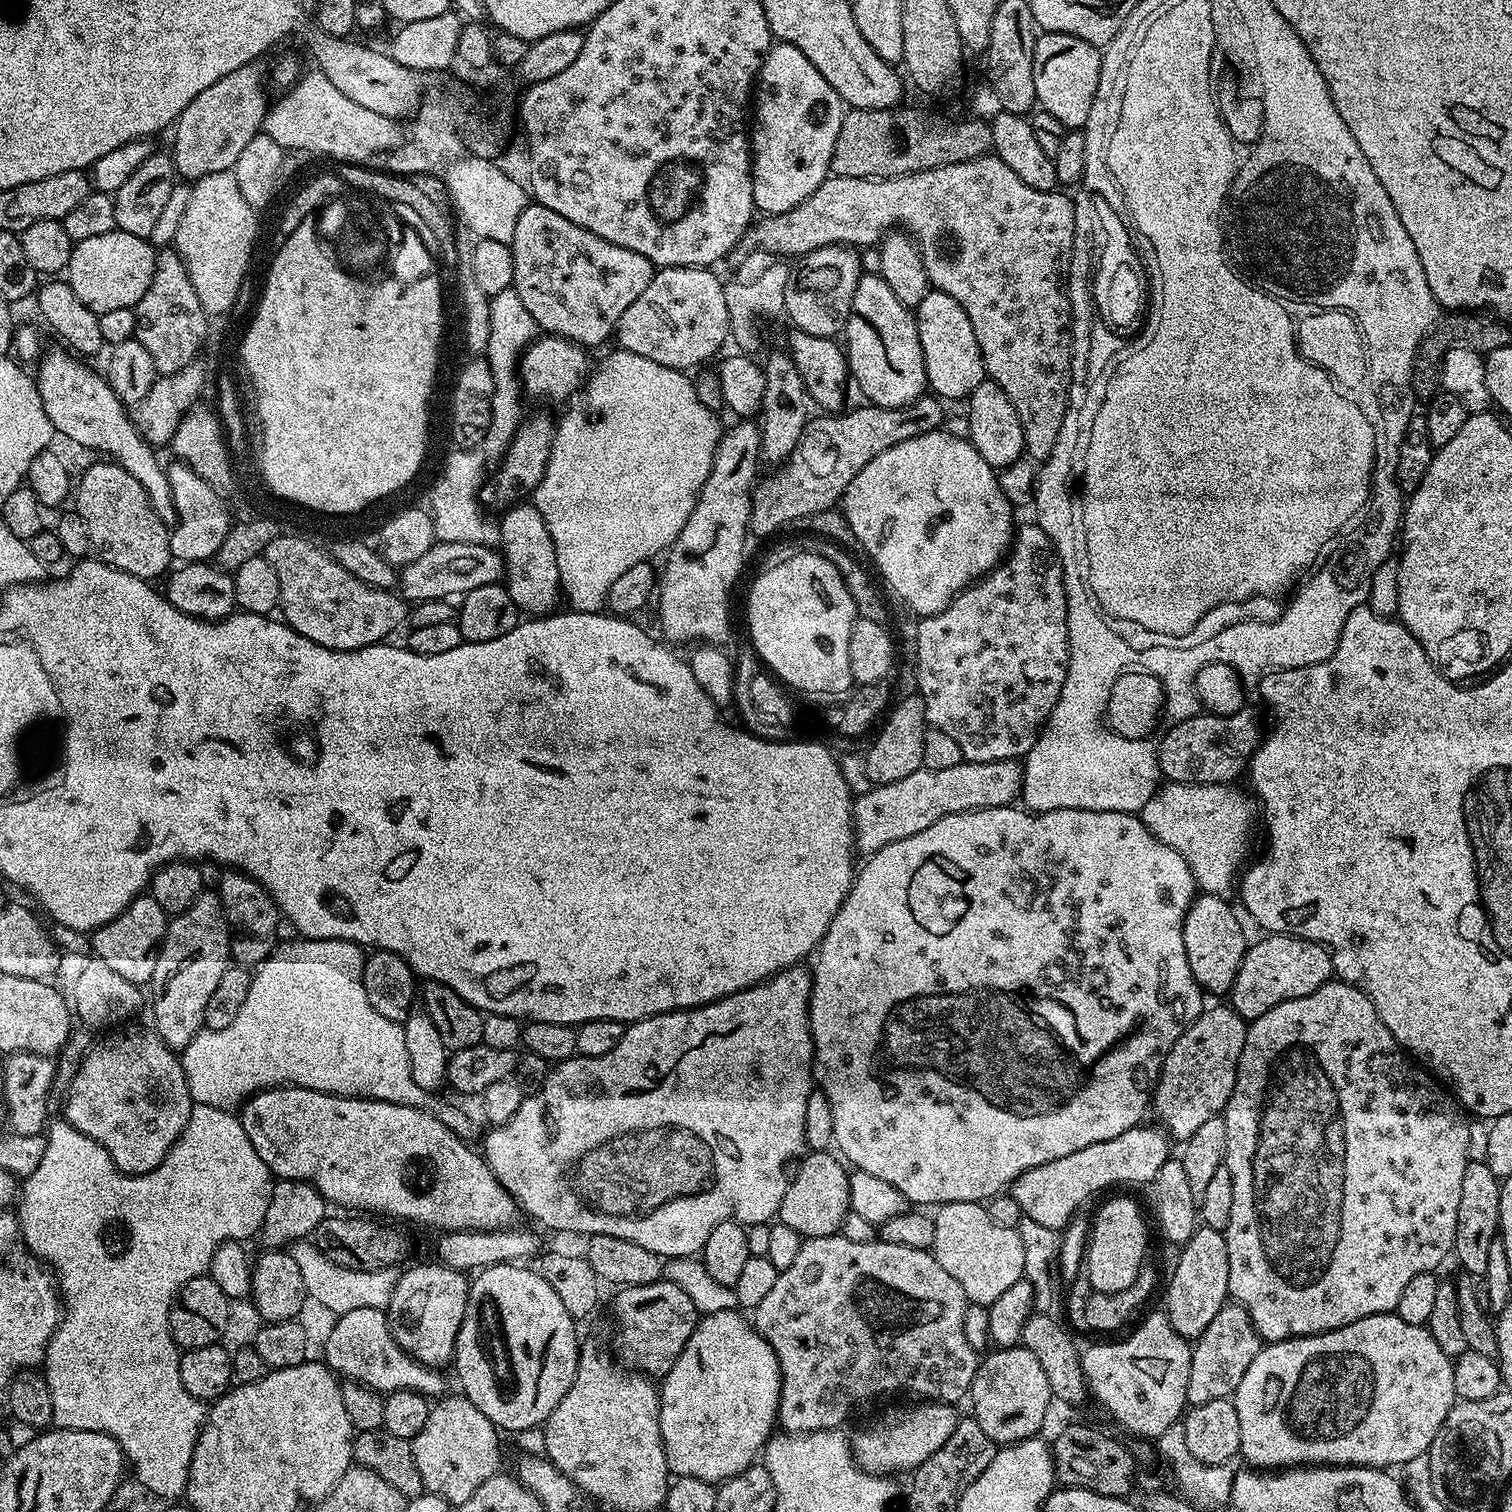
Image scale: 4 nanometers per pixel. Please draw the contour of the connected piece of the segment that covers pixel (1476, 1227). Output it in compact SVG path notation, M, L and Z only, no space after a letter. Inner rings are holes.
M1482 1161L1469 1162L1462 1178L1462 1195L1458 1201L1458 1230L1454 1260L1464 1267L1463 1271L1473 1278L1483 1278L1489 1263L1489 1247L1500 1229L1501 1177L1490 1171Z

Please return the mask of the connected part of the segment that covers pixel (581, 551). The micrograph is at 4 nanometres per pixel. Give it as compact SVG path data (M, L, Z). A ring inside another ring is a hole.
M617 350L612 352L600 365L591 369L590 375L583 383L583 387L576 392L574 399L567 405L564 417L558 420L552 433L552 449L548 465L544 471L542 482L538 482L536 491L532 493L531 503L536 505L538 514L542 514L542 522L546 522L546 530L550 530L550 538L554 542L554 554L558 562L558 574L560 575L560 591L563 599L568 600L567 607L573 612L598 612L603 613L606 608L608 591L610 586L630 566L638 566L651 561L651 556L663 553L672 547L672 543L678 538L682 526L686 526L686 518L696 505L696 495L700 487L706 482L706 474L710 474L712 459L716 448L720 445L722 427L720 428L720 416L698 402L693 381L688 380L687 375L678 368L667 368L658 361L650 361L642 354L634 354Z

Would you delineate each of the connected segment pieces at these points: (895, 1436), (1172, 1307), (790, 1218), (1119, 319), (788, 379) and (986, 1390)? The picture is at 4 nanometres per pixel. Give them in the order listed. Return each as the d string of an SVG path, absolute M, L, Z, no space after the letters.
M912 1402L909 1408L896 1408L888 1412L877 1424L869 1426L865 1432L851 1437L852 1455L857 1464L873 1474L911 1473L930 1458L954 1434L958 1419L957 1409L951 1404L939 1402Z
M1197 1227L1196 1233L1183 1244L1179 1252L1172 1281L1168 1284L1166 1315L1180 1336L1195 1338L1204 1333L1210 1322L1214 1322L1214 1314L1218 1314L1218 1310L1222 1310L1229 1299L1230 1262L1224 1234L1213 1228Z
M809 1151L799 1161L799 1164L801 1163L800 1169L797 1170L796 1176L794 1172L786 1186L786 1194L782 1198L778 1220L779 1223L790 1226L790 1230L798 1230L798 1234L802 1238L837 1235L850 1210L848 1202L850 1198L850 1190L848 1189L850 1172L835 1155L833 1155L834 1157L832 1155L831 1151Z
M1112 240L1104 249L1099 249L1095 257L1093 298L1096 310L1106 327L1117 331L1128 331L1131 336L1139 336L1149 317L1148 272L1140 261L1138 253L1128 240Z
M780 350L780 352L772 352L768 356L768 361L763 361L762 364L764 370L764 397L762 398L762 406L760 407L760 411L758 413L758 423L760 426L760 455L766 461L769 460L769 465L776 466L779 465L786 457L792 453L794 446L798 444L798 438L802 434L802 430L806 425L808 425L808 421L810 419L810 413L808 413L808 408L810 409L810 397L808 395L808 391L806 390L806 386L802 382L802 374L798 374L798 366L794 366L794 362L792 361L791 356L788 355L787 351Z
M1017 1346L996 1348L977 1363L970 1389L971 1400L971 1415L978 1426L982 1426L983 1432L996 1445L1003 1446L1033 1439L1039 1433L1036 1431L1043 1426L1044 1419L1048 1416L1048 1403L1053 1403L1054 1397L1049 1379L1035 1354L1026 1347Z

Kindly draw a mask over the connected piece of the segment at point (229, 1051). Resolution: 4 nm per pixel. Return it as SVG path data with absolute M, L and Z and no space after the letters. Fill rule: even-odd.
M295 938L279 945L272 955L252 972L250 982L250 994L246 994L246 1003L238 1010L234 1022L226 1026L226 1030L214 1030L209 1032L202 1030L182 1050L180 1064L186 1074L186 1082L190 1086L190 1094L195 1103L202 1106L218 1106L229 1110L236 1110L244 1101L257 1092L266 1092L269 1088L309 1088L325 1092L331 1096L354 1096L362 1100L381 1100L382 1102L394 1102L402 1106L414 1106L427 1109L433 1093L422 1090L411 1078L410 1060L407 1058L405 1035L403 1024L395 1024L390 1018L382 1018L374 1006L370 1006L370 998L366 998L366 986L362 986L362 970L366 959L366 952L359 944L351 940L309 940L307 938Z

